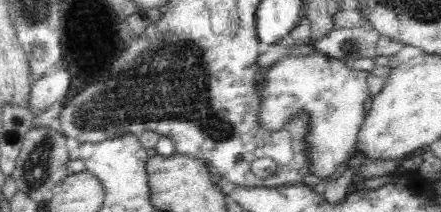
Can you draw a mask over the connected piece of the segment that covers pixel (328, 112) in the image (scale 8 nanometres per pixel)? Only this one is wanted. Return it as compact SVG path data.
M319 51L309 55L293 56L289 54L273 60L275 64L268 68L263 88L263 106L259 112L259 121L265 129L279 129L289 117L303 109L313 117L307 143L309 153L314 162L313 174L319 177L330 176L337 170L337 166L349 159L351 148L356 144L356 136L360 131L365 116L365 102L370 96L368 74L366 71L353 70L343 61L329 57Z

